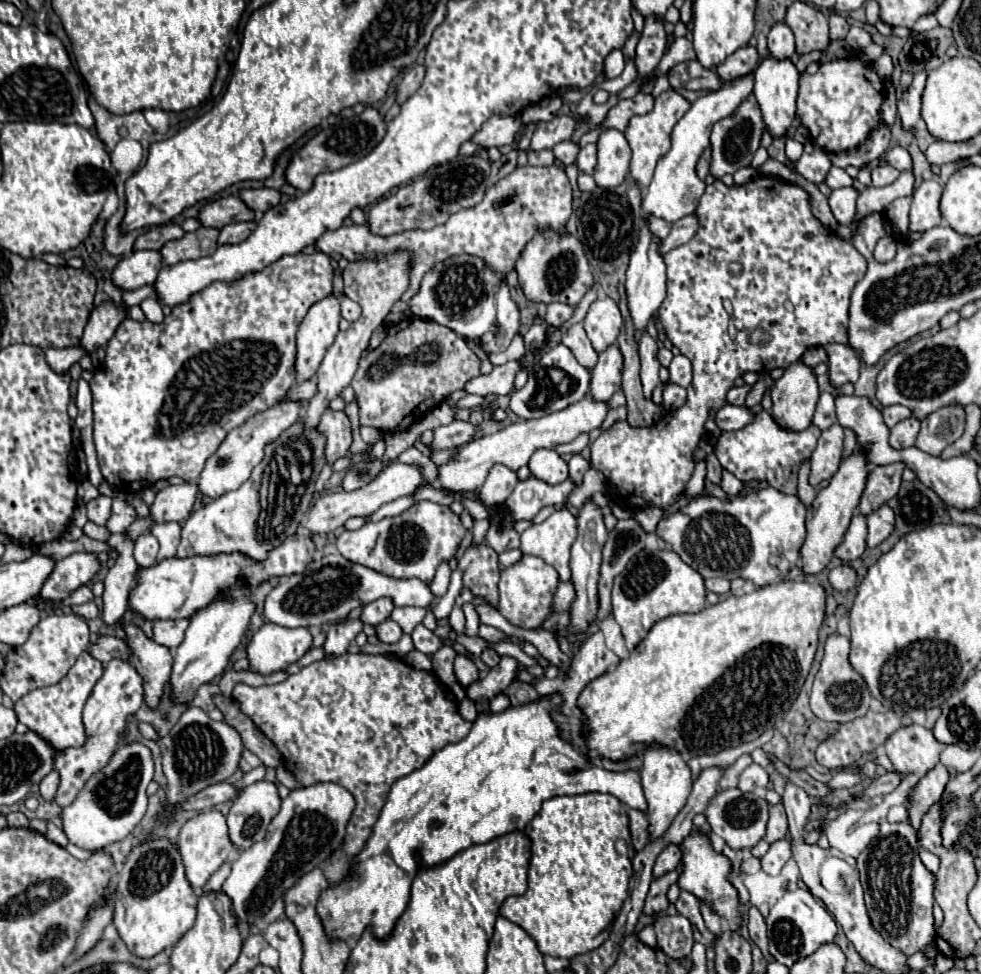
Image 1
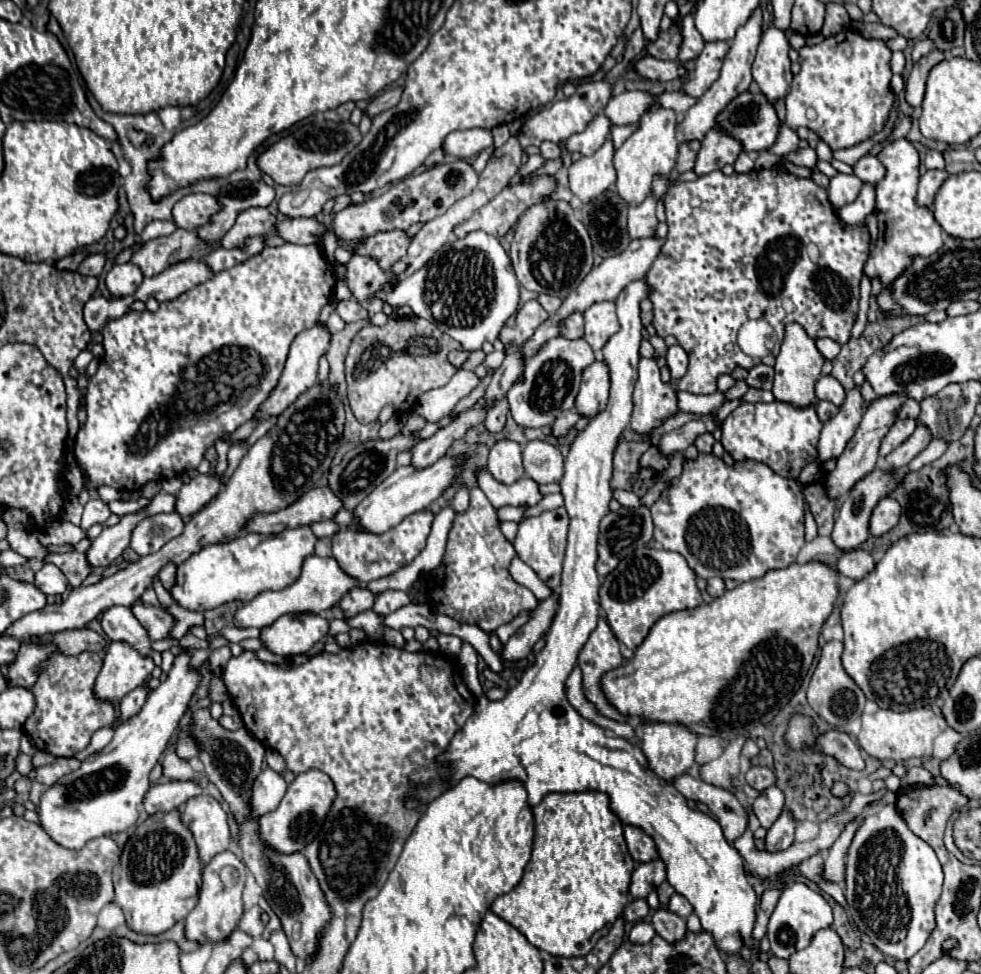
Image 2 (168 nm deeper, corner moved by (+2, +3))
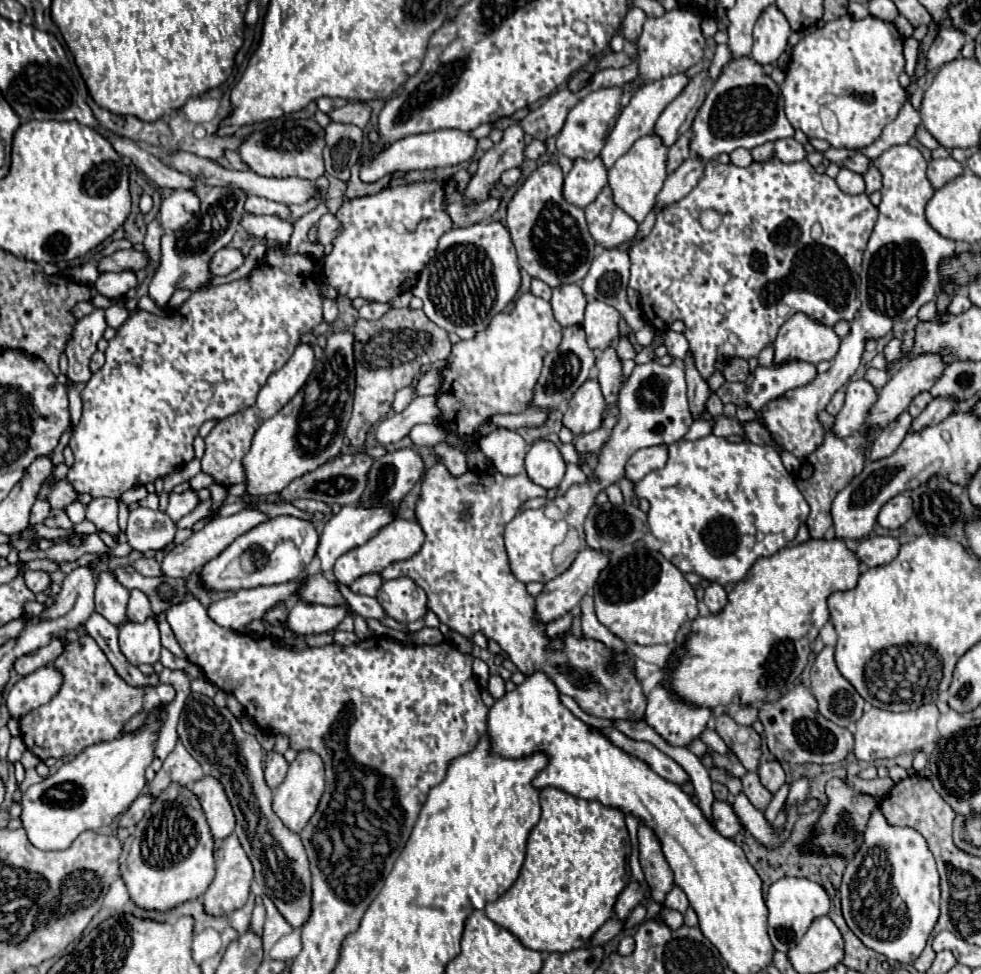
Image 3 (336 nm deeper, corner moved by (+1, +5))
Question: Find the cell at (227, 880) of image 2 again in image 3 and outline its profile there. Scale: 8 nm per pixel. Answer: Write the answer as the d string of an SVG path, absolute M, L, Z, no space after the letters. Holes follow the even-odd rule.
M235 833L221 841L221 845L215 851L215 863L217 863L217 875L203 895L203 905L205 905L205 911L211 915L229 915L233 909L239 909L245 905L249 897L249 885L253 881L251 861Z

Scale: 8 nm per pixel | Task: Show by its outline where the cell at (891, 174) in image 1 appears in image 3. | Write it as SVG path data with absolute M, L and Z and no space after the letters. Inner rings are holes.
M855 153L853 157L847 157L843 161L843 167L847 167L849 171L855 171L855 173L865 173L869 169L869 157L865 157L863 153Z

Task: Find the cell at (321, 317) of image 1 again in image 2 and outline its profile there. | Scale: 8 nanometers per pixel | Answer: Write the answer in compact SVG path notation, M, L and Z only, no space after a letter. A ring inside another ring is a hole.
M316 323L314 327L304 329L302 333L296 335L296 339L292 341L288 359L286 359L286 367L284 367L282 377L278 381L278 387L274 389L274 395L270 395L270 399L266 403L262 403L262 407L260 407L262 419L282 413L288 405L292 405L298 399L298 395L302 395L306 389L310 389L318 381L318 361L322 355L326 355L330 339L332 339L330 329L326 325L320 325L320 323Z

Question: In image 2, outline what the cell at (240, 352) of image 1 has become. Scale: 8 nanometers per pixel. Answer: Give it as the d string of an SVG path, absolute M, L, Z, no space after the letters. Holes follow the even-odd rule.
M286 243L282 247L266 247L262 255L256 255L254 259L248 259L246 263L240 263L238 267L232 267L230 271L220 271L218 275L212 275L208 281L188 289L178 299L162 303L156 313L150 311L130 311L130 315L124 315L122 319L116 319L114 323L108 323L102 329L102 345L104 345L104 359L100 361L100 367L94 377L90 377L86 387L86 409L88 417L84 421L84 427L78 431L76 437L76 459L80 469L84 469L90 475L90 489L110 485L118 491L136 491L148 481L162 481L168 477L180 477L188 469L198 469L200 461L204 459L204 453L208 447L214 447L216 441L224 439L228 433L232 433L238 425L248 421L258 407L270 397L270 393L276 389L280 375L284 371L284 363L288 357L290 343L294 337L302 331L312 327L318 321L320 309L330 301L332 289L336 285L334 271L330 263L324 259L322 249L318 245L292 245Z

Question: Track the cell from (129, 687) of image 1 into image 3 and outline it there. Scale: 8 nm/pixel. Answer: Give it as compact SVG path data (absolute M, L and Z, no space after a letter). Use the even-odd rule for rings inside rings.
M153 617L143 623L125 623L119 629L119 647L131 665L155 665L159 661L161 639L159 627Z

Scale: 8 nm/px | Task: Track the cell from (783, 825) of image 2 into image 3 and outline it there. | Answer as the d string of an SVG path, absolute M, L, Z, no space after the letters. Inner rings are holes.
M801 777L801 779L791 783L787 805L791 805L791 803L805 803L807 799L809 799L809 779Z

